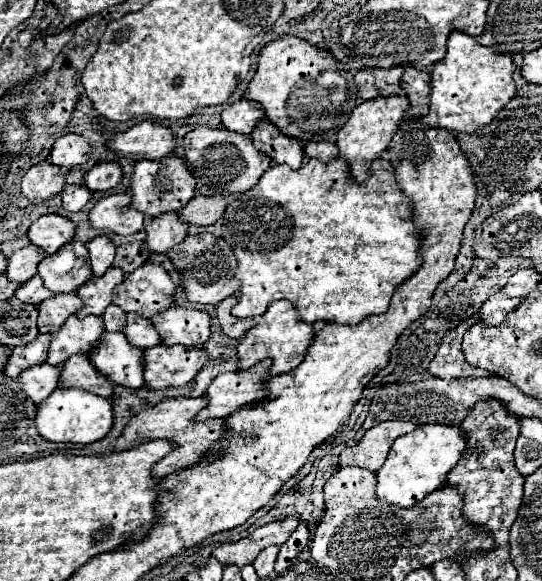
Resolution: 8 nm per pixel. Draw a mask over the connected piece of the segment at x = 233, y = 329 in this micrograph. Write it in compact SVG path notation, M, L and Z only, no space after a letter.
M230 296L230 298L222 300L218 304L218 310L216 310L218 320L220 320L220 326L222 326L222 332L226 332L226 336L230 336L230 338L242 338L258 322L258 318L244 318L244 320L234 318L230 314L230 310L232 310L232 306L236 302L238 302L238 298L236 296Z

